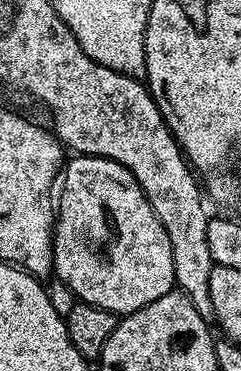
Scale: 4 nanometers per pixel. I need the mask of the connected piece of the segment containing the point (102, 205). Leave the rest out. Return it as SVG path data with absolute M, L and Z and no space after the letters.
M76 154L71 158L66 160L61 171L61 187L63 183L63 191L67 195L57 199L54 278L69 285L78 302L111 311L116 317L132 315L137 309L157 301L157 297L165 297L165 293L175 287L173 249L169 245L169 237L129 169L96 155Z

